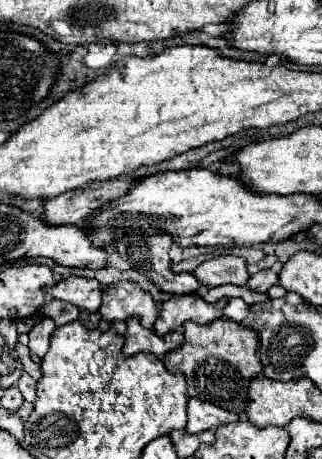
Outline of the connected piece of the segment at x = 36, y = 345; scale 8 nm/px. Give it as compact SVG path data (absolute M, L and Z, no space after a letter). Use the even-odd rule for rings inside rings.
M44 318L42 322L38 322L30 330L30 344L28 344L30 352L34 352L38 358L42 358L48 352L52 332L54 332L54 322L50 318Z

